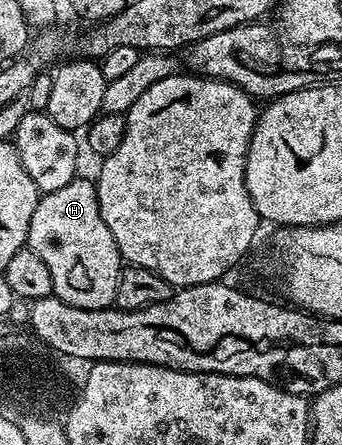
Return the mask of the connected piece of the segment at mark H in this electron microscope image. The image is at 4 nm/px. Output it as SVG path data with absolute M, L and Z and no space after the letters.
M77 177L69 181L61 189L40 194L37 209L33 209L33 221L29 221L29 233L26 246L49 268L53 277L54 298L65 301L77 309L108 310L115 302L119 272L125 266L125 260L117 249L117 241L113 241L113 233L109 233L109 225L101 221L101 209L97 205L97 189L89 178Z

